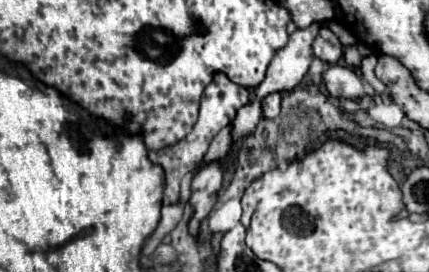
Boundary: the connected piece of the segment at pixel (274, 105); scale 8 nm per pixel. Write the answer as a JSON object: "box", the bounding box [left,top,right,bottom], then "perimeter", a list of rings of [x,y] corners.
{"box":[262,93,280,119],"perimeter":[[[270,93],[266,99],[262,99],[262,117],[276,119],[278,115],[280,115],[280,93]]]}

